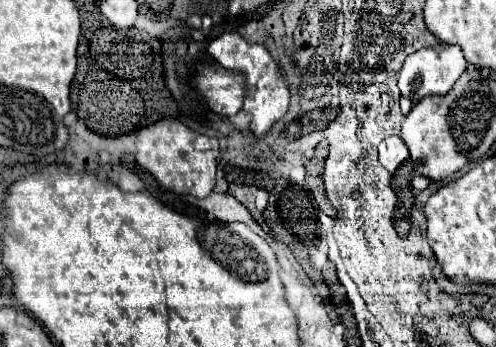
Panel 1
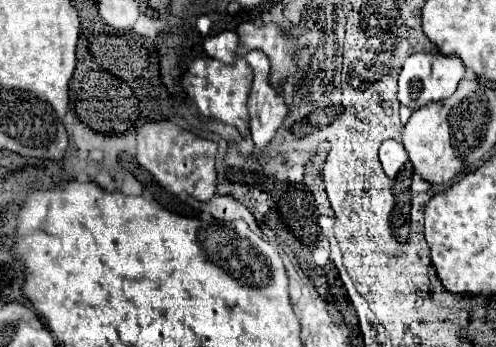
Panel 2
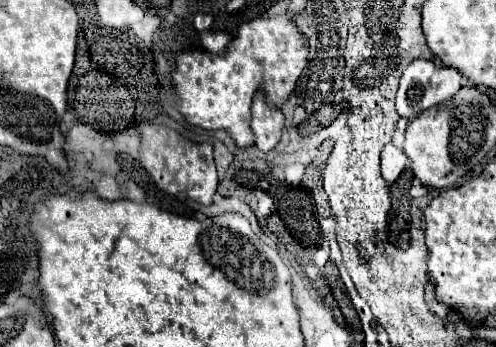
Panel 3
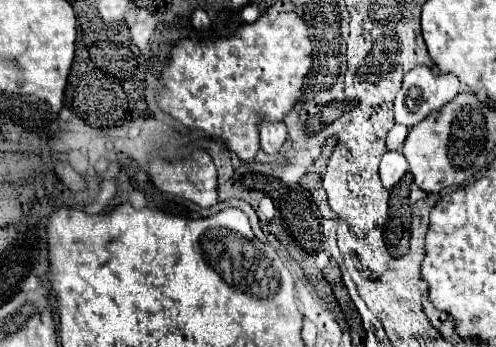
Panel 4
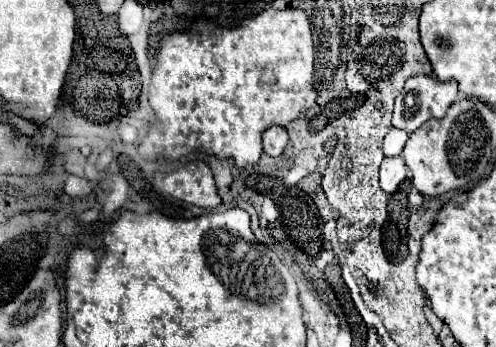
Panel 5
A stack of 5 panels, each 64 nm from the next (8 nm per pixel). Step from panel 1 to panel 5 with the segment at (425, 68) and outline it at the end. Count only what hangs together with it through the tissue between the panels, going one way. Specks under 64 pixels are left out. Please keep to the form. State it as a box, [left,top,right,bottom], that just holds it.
[392,74,458,132]

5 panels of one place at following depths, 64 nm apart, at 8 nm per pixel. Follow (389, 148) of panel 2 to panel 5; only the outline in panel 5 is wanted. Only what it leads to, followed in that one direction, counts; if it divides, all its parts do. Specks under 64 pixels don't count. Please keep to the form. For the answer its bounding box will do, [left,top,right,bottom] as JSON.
[380,156,406,194]

